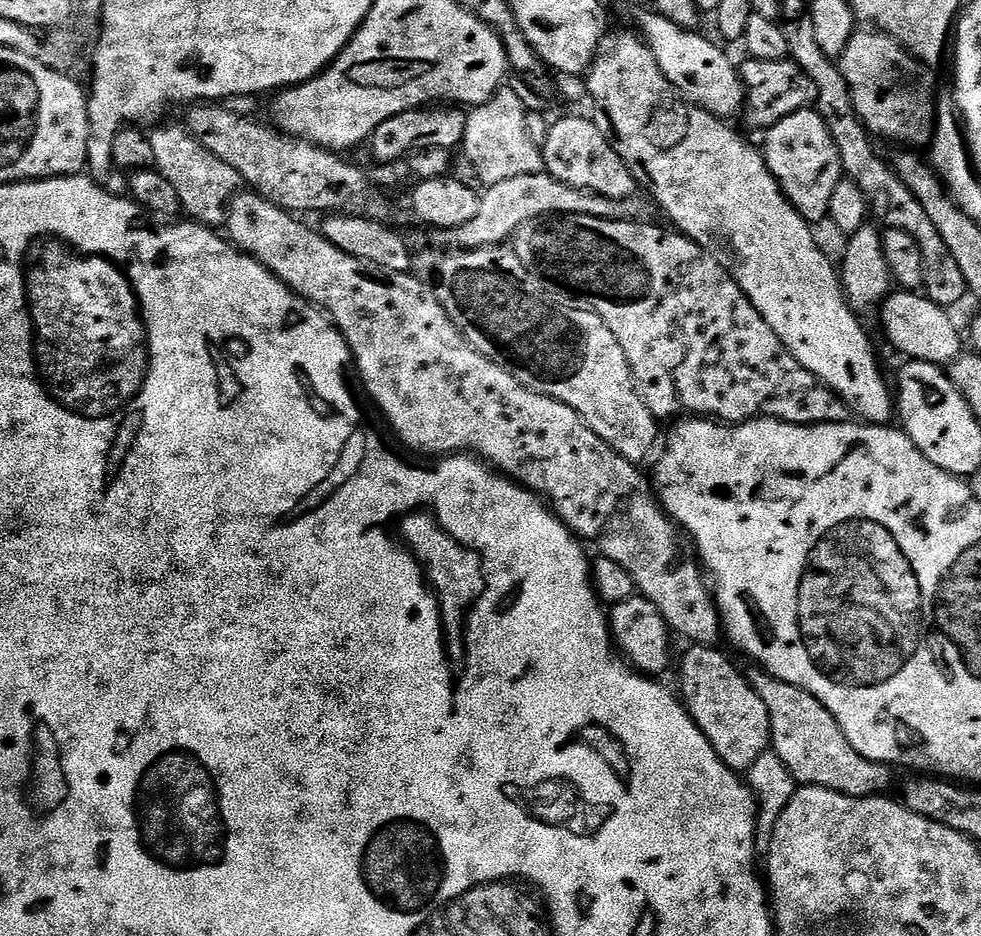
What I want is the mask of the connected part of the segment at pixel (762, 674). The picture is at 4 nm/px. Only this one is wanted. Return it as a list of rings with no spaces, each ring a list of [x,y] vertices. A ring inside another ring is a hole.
[[[759,666],[753,669],[747,673],[748,683],[758,698],[766,702],[772,727],[771,747],[797,785],[813,784],[847,796],[875,796],[889,791],[888,783],[892,780],[889,765],[875,764],[858,754],[858,750],[850,746],[846,734],[842,734],[842,726],[838,726],[834,714],[830,714],[814,694],[774,678]]]

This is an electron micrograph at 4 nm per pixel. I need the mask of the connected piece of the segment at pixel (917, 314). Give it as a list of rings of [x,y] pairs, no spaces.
[[[893,291],[880,305],[878,315],[889,342],[908,360],[921,360],[947,366],[961,355],[960,332],[952,321],[953,313],[942,305],[936,305],[919,291]]]

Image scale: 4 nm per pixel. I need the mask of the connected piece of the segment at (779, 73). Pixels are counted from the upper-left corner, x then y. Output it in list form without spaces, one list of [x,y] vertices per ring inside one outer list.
[[[787,58],[780,61],[760,61],[745,59],[745,64],[739,65],[740,79],[744,82],[744,107],[742,120],[752,128],[767,130],[773,128],[782,118],[794,114],[798,110],[815,105],[816,91],[814,82],[806,78],[804,71]]]

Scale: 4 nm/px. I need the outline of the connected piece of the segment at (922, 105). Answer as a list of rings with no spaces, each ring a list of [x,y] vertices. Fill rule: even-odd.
[[[863,30],[853,32],[850,42],[846,46],[846,50],[838,57],[840,73],[846,78],[846,82],[848,83],[848,87],[852,93],[852,105],[856,107],[856,115],[859,116],[860,119],[864,121],[865,125],[868,126],[873,126],[872,124],[885,124],[885,126],[888,127],[889,130],[892,131],[902,143],[906,144],[904,146],[912,146],[908,144],[927,145],[929,141],[931,141],[934,131],[934,117],[936,114],[938,100],[935,95],[932,97],[932,84],[927,80],[926,77],[924,77],[925,69],[922,67],[920,61],[917,60],[916,57],[908,51],[908,49],[902,47],[902,45],[899,44],[899,42],[896,41],[896,39],[894,39],[892,36],[888,36],[885,34],[885,32],[881,32],[879,30],[864,31],[868,32],[863,32]]]

